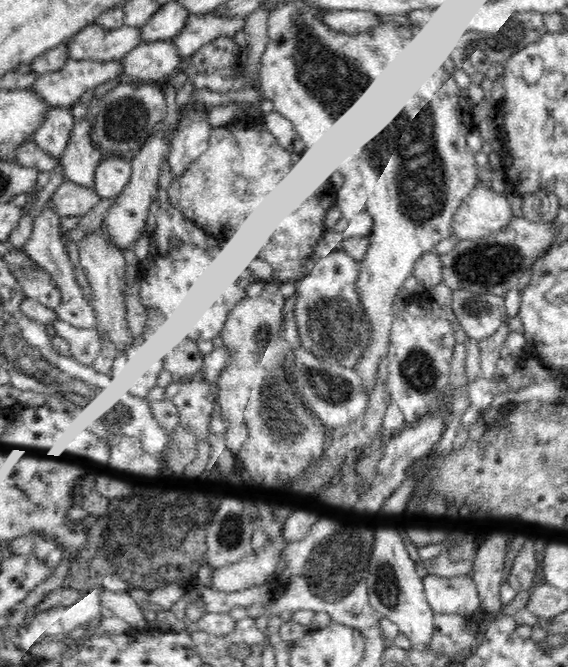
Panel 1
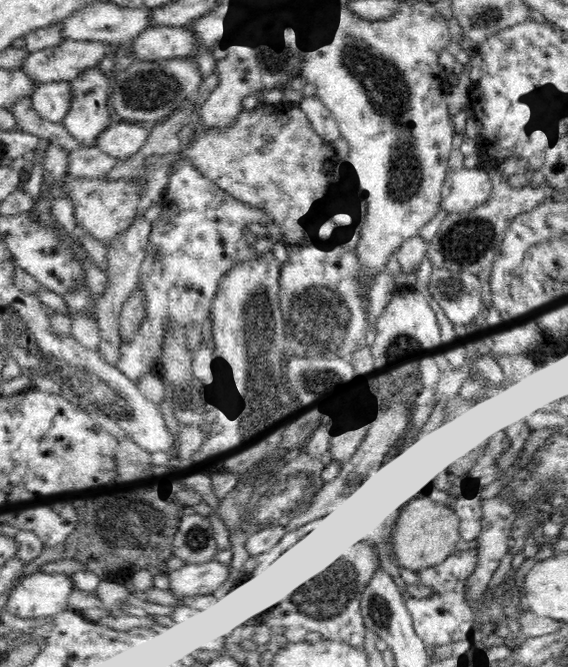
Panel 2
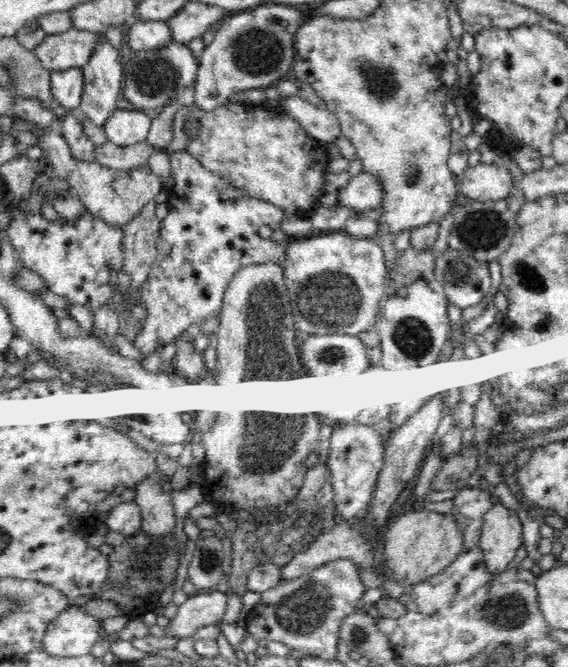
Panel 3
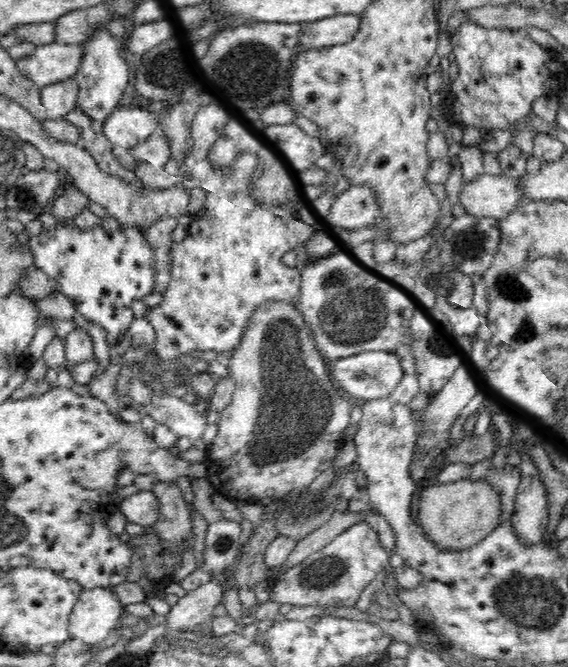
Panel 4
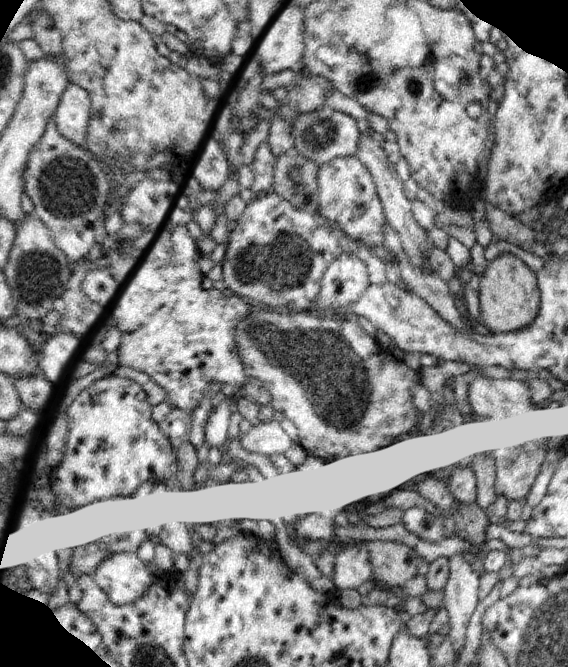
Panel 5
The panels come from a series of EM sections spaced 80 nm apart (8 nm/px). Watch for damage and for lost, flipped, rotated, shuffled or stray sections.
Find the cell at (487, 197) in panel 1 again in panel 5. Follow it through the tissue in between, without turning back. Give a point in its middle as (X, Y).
(281, 48)

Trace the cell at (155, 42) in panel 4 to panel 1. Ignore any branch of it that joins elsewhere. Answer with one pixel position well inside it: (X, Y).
(161, 61)

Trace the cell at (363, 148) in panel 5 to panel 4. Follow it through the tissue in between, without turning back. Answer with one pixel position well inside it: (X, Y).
(435, 421)

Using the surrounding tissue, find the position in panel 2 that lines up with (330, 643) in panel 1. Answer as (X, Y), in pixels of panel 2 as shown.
(318, 662)

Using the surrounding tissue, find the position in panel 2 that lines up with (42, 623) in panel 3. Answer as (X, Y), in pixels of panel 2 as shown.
(16, 577)

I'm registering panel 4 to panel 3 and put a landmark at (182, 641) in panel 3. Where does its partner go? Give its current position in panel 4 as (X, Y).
(195, 623)

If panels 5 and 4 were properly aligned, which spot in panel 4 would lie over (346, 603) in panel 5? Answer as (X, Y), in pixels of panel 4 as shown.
(116, 523)

